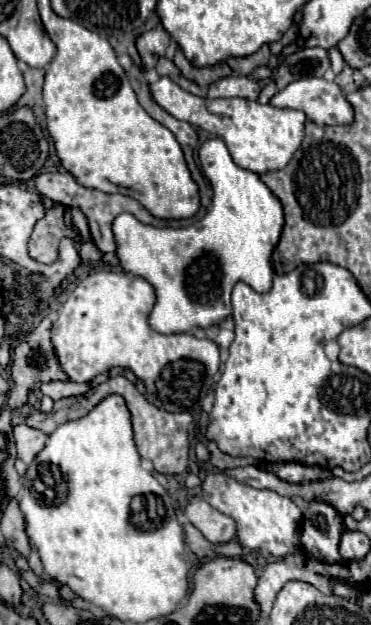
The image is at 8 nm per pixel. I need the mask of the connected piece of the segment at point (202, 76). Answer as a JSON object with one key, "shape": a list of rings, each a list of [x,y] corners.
{"shape":[[[176,47],[174,63],[176,63],[176,67],[180,69],[180,73],[182,73],[186,79],[198,83],[202,89],[206,89],[212,81],[218,81],[218,79],[222,79],[222,77],[226,77],[226,75],[232,73],[232,69],[230,69],[226,63],[216,63],[216,65],[210,65],[210,67],[194,67],[194,65],[184,57],[184,53],[182,53],[180,47]]]}

